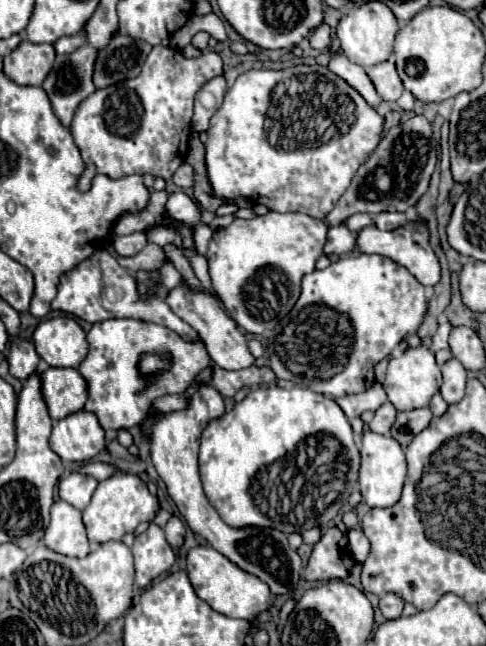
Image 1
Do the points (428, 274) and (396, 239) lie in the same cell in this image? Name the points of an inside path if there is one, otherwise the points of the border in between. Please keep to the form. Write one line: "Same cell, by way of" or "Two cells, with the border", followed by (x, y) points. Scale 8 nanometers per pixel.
Same cell, by way of (415, 254)

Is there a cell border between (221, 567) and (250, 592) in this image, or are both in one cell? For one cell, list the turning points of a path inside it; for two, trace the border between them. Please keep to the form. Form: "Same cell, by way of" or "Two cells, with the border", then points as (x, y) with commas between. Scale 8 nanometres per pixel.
Same cell, by way of (234, 580)

